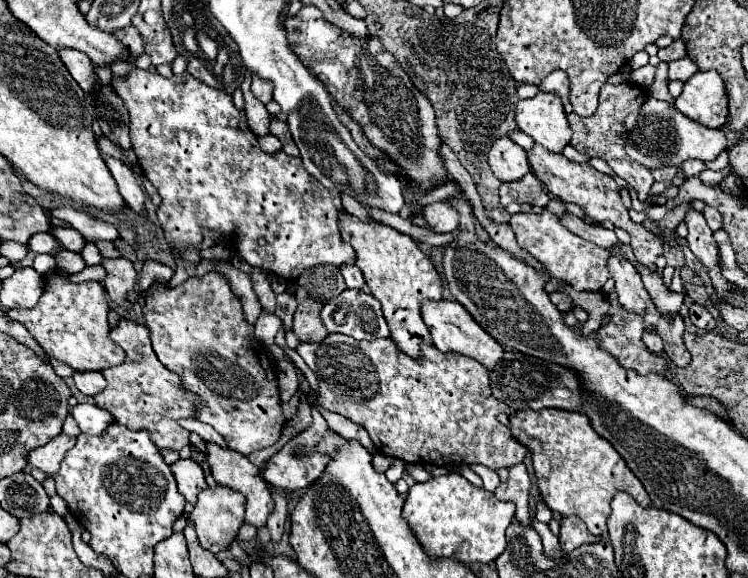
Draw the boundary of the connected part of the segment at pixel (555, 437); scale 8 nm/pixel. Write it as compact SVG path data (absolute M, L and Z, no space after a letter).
M561 409L517 411L513 415L499 415L499 421L507 425L515 441L529 449L537 487L547 507L561 515L577 515L591 535L607 535L609 503L615 493L629 493L641 507L651 503L641 481L629 471L625 461L621 461L621 455L589 429L589 419L583 413Z

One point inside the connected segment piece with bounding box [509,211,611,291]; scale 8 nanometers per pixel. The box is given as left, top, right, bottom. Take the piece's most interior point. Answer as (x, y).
(566, 256)

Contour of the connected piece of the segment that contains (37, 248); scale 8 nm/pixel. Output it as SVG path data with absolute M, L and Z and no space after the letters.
M37 233L37 235L33 235L33 241L29 241L29 249L35 253L57 253L59 243L49 233Z

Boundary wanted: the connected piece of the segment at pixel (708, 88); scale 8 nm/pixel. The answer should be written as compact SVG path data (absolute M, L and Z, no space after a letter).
M697 71L685 81L683 93L677 97L675 107L705 127L723 127L729 113L729 101L721 75L717 71Z

